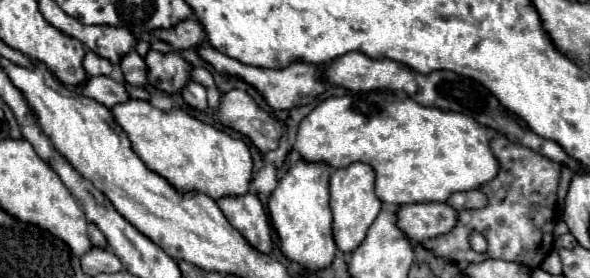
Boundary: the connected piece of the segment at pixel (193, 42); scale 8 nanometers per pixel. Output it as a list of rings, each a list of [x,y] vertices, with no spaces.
[[[196,18],[180,20],[176,26],[172,26],[168,30],[152,30],[150,36],[156,36],[156,38],[168,42],[176,50],[194,48],[204,42],[204,30]]]

